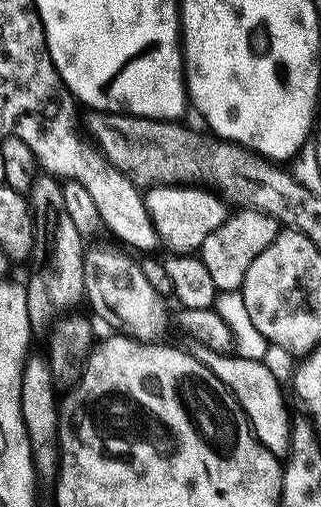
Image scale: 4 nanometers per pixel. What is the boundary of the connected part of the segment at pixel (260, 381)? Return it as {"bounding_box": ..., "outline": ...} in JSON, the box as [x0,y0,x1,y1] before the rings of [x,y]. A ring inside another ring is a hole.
{"bounding_box":[194,345,294,456],"outline":[[[197,345],[194,350],[195,358],[238,400],[238,404],[243,408],[244,414],[248,417],[248,422],[252,426],[252,433],[256,439],[264,445],[271,454],[284,456],[292,449],[294,441],[294,430],[288,423],[288,410],[284,407],[284,394],[280,391],[280,382],[276,379],[276,374],[267,366],[267,361],[258,359],[244,359],[237,353],[219,354],[214,352],[209,346]]]}

